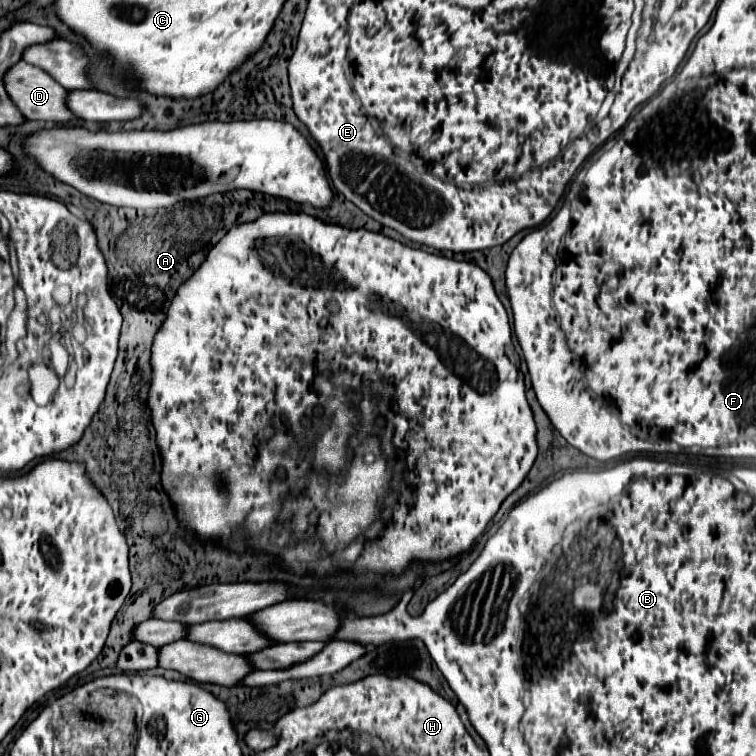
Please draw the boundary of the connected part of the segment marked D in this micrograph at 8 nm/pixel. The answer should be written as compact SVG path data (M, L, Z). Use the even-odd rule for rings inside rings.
M26 61L16 63L8 73L6 73L6 91L12 97L12 101L20 107L20 111L24 113L26 119L34 119L34 121L52 121L58 125L64 125L68 121L76 121L80 119L78 115L74 115L68 105L66 105L66 97L68 97L68 89L64 89L60 83L56 83L44 69L28 65Z

